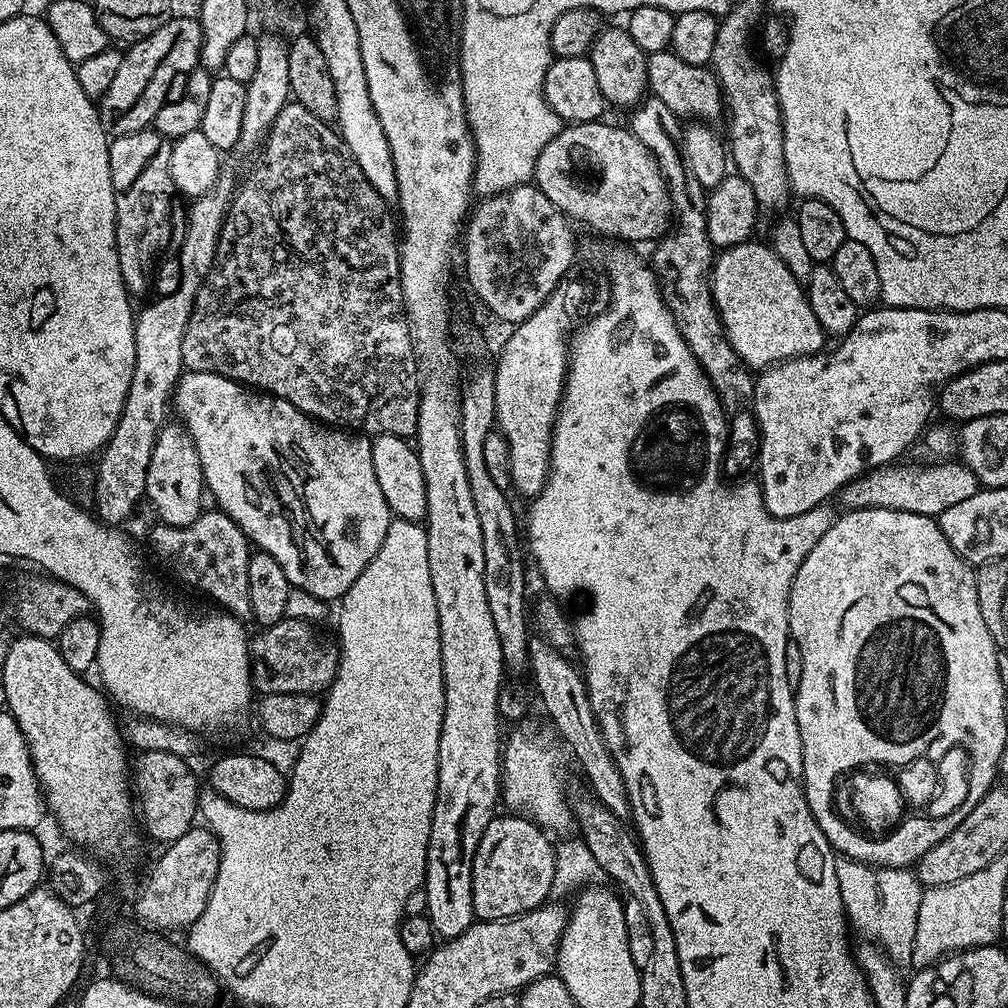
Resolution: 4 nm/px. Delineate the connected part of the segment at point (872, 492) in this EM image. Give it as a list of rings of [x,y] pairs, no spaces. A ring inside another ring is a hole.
[[[893,462],[883,464],[881,468],[872,468],[840,488],[838,499],[840,498],[841,509],[889,508],[938,518],[943,512],[950,510],[950,506],[958,506],[958,502],[966,502],[966,498],[974,498],[974,494],[982,491],[982,485],[974,470],[967,468],[963,462],[900,463],[904,462]]]

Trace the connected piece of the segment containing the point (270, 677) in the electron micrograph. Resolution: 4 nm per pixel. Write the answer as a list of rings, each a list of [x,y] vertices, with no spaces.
[[[285,618],[279,620],[276,624],[271,624],[269,628],[260,628],[257,631],[257,636],[253,635],[250,640],[250,651],[252,654],[252,683],[255,691],[260,694],[324,694],[327,693],[328,687],[334,682],[336,671],[340,665],[340,654],[335,643],[332,644],[328,640],[323,640],[322,637],[316,633],[317,625],[306,620],[294,620]]]

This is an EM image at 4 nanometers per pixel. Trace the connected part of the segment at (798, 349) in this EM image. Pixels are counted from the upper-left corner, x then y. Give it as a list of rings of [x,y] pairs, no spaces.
[[[749,242],[723,249],[712,261],[712,302],[724,325],[724,336],[736,351],[736,356],[750,370],[763,370],[795,356],[815,356],[825,347],[826,334],[810,310],[808,293],[801,281],[778,258],[778,254],[767,243]]]

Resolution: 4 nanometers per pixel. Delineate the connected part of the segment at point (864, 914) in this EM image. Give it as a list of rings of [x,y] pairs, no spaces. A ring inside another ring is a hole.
[[[840,858],[836,861],[838,890],[842,894],[845,915],[856,928],[897,966],[912,964],[914,933],[918,930],[918,906],[922,906],[925,885],[911,867],[882,868],[860,860]]]

